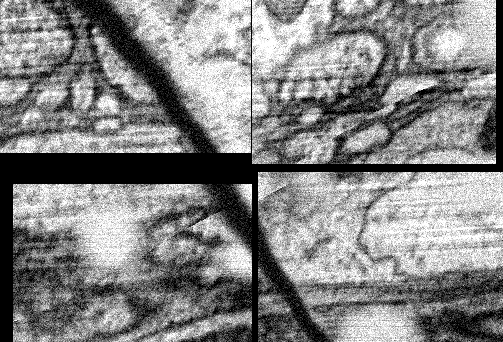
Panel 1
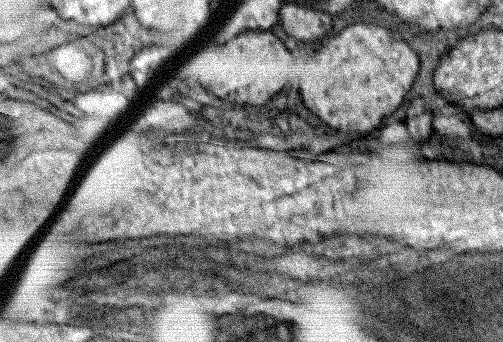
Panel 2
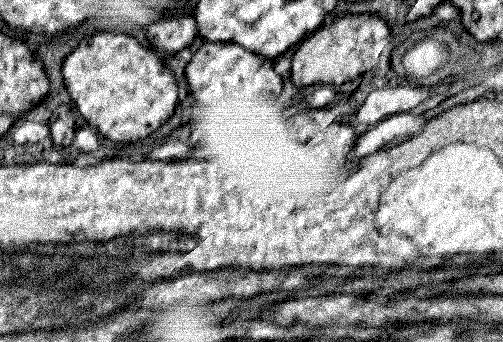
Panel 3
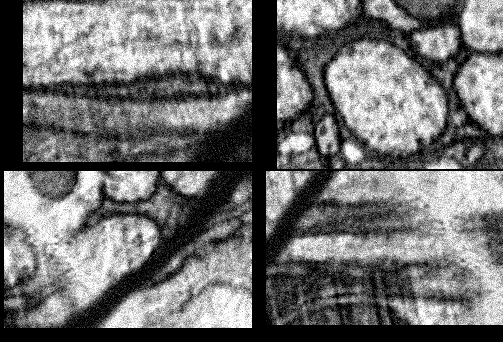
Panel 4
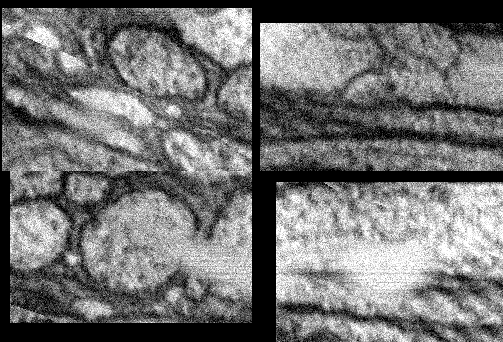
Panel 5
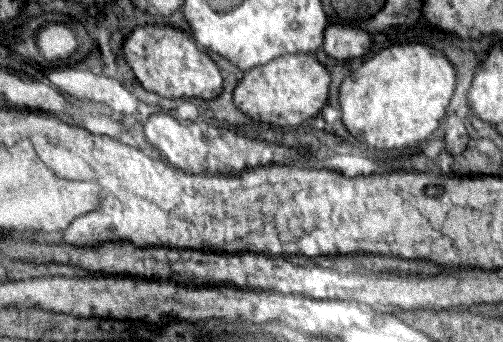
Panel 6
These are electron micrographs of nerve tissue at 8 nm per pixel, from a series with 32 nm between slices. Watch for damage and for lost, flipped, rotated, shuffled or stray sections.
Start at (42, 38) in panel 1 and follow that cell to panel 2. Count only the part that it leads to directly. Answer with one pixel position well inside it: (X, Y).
(489, 69)

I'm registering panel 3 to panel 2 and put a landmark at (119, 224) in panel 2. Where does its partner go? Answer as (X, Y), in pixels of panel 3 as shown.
(369, 251)

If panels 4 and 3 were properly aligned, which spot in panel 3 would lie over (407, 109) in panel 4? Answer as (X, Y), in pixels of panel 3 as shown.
(139, 96)

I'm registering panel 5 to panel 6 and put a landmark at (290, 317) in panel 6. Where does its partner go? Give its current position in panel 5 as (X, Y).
(332, 335)

